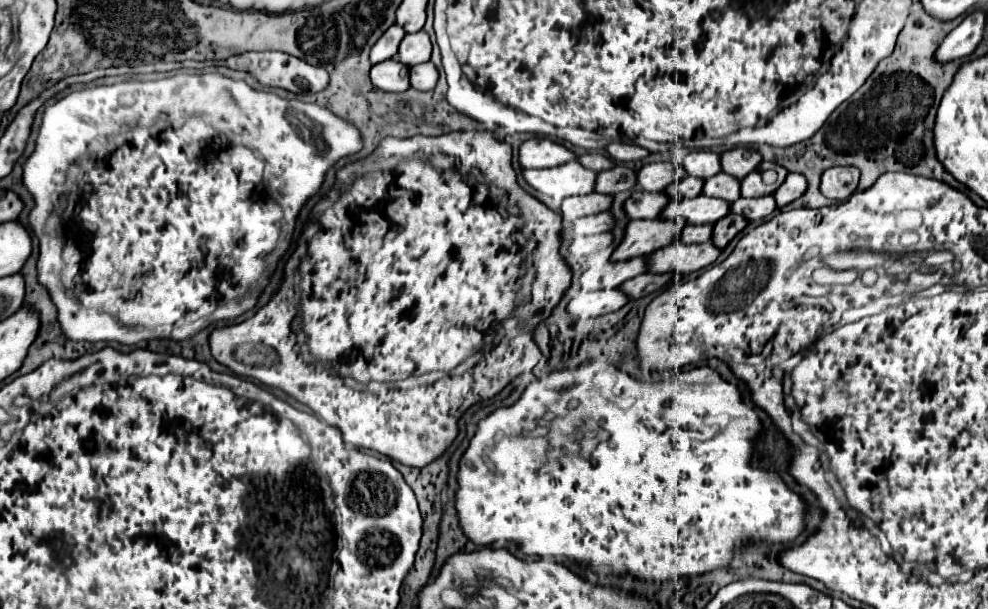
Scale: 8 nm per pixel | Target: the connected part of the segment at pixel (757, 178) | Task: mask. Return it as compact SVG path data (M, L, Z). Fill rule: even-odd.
M763 161L755 171L751 171L745 179L741 179L741 197L763 197L763 195L771 195L785 181L785 175L787 175L787 169L783 169L783 167L775 165L775 163L765 163ZM765 169L777 171L777 181L775 183L771 183L771 185L763 183L761 173Z

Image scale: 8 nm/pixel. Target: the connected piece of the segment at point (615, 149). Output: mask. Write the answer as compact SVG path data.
M611 143L607 147L607 153L615 159L615 161L637 161L637 159L645 159L649 155L647 149L639 147L639 145L627 145L627 143Z

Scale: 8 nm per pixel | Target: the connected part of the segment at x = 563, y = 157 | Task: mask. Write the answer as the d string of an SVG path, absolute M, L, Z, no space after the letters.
M547 137L527 139L519 149L519 163L523 169L559 167L563 163L569 163L571 159L575 159L573 151Z

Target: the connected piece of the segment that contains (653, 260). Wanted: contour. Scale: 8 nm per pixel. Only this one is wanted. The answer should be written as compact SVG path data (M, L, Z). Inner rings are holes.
M673 241L671 245L657 249L645 259L649 273L693 273L711 265L719 257L719 253L721 251L711 241L701 245L683 245L679 241Z

